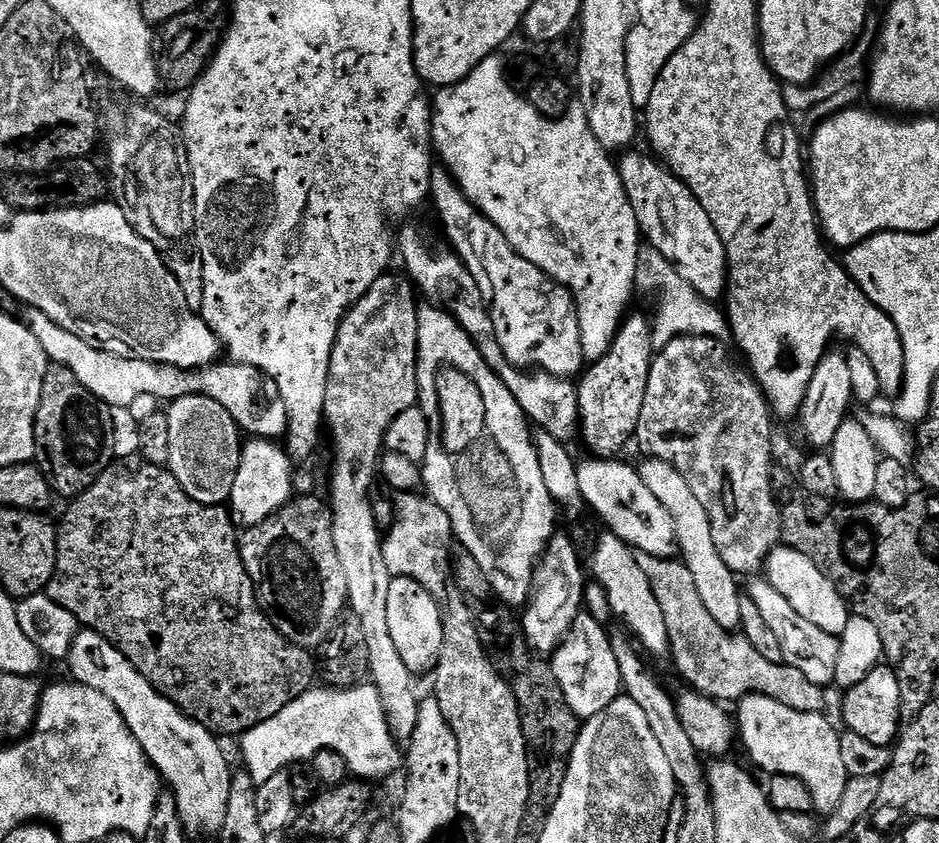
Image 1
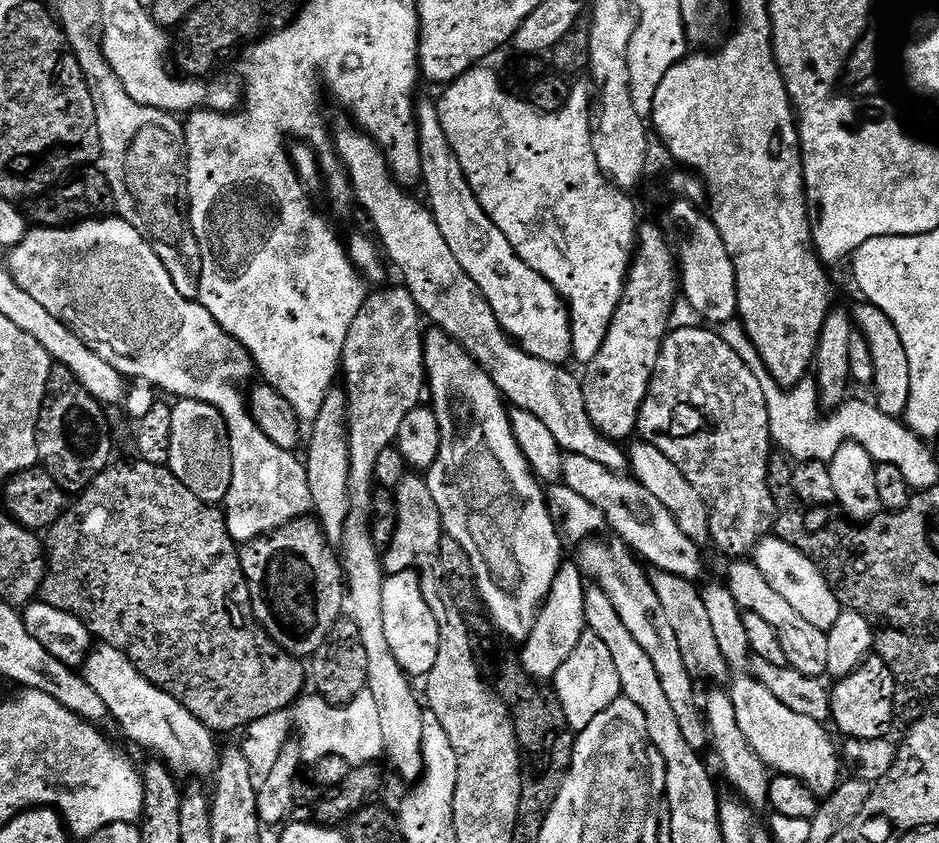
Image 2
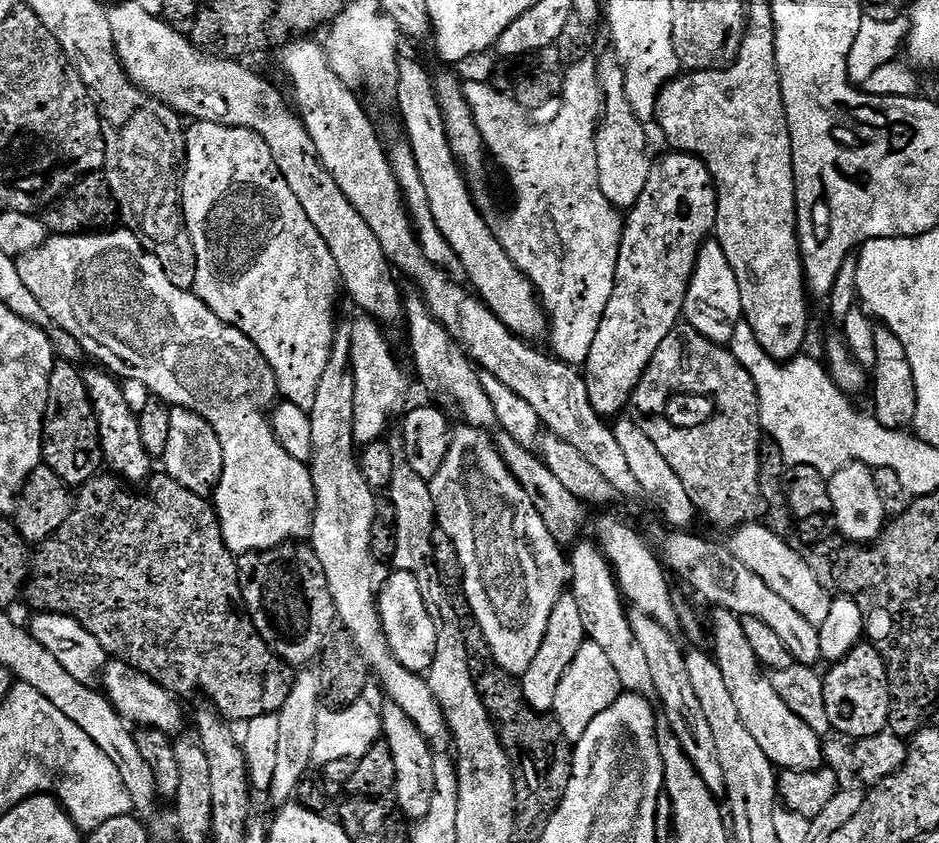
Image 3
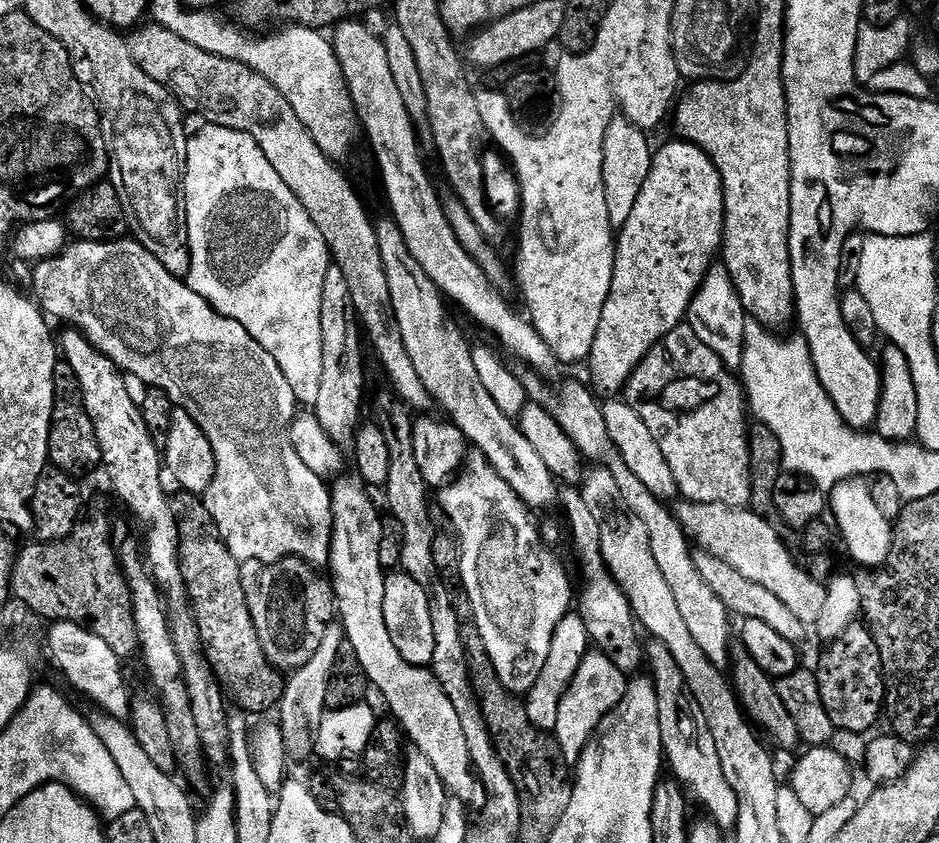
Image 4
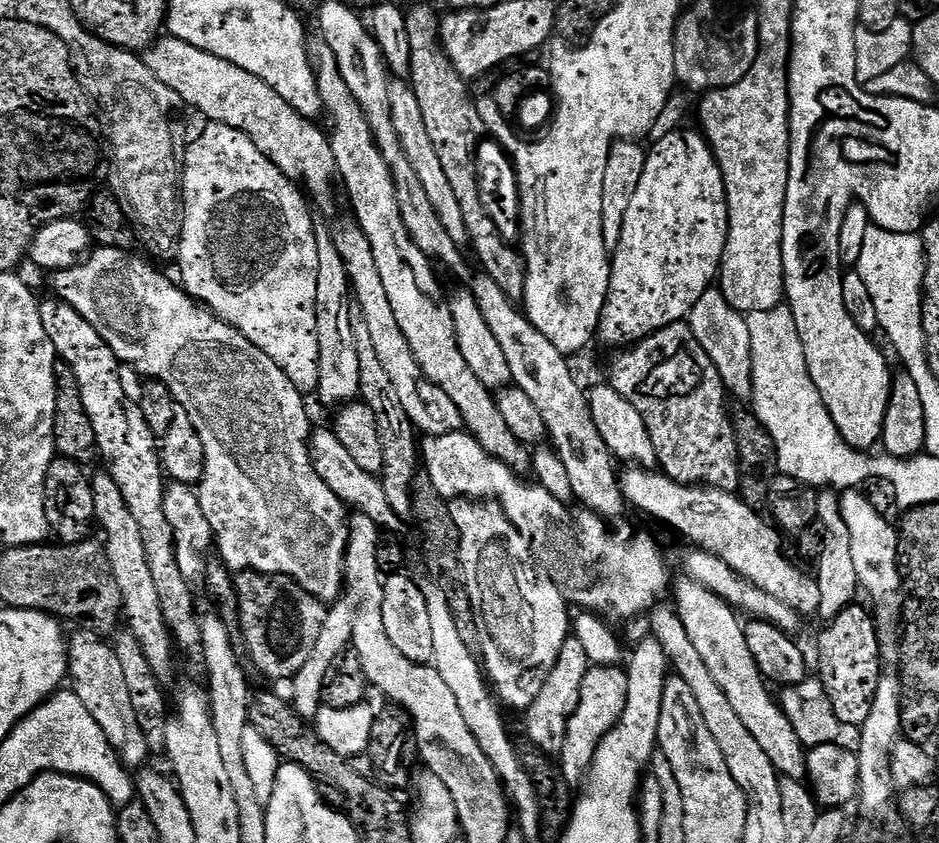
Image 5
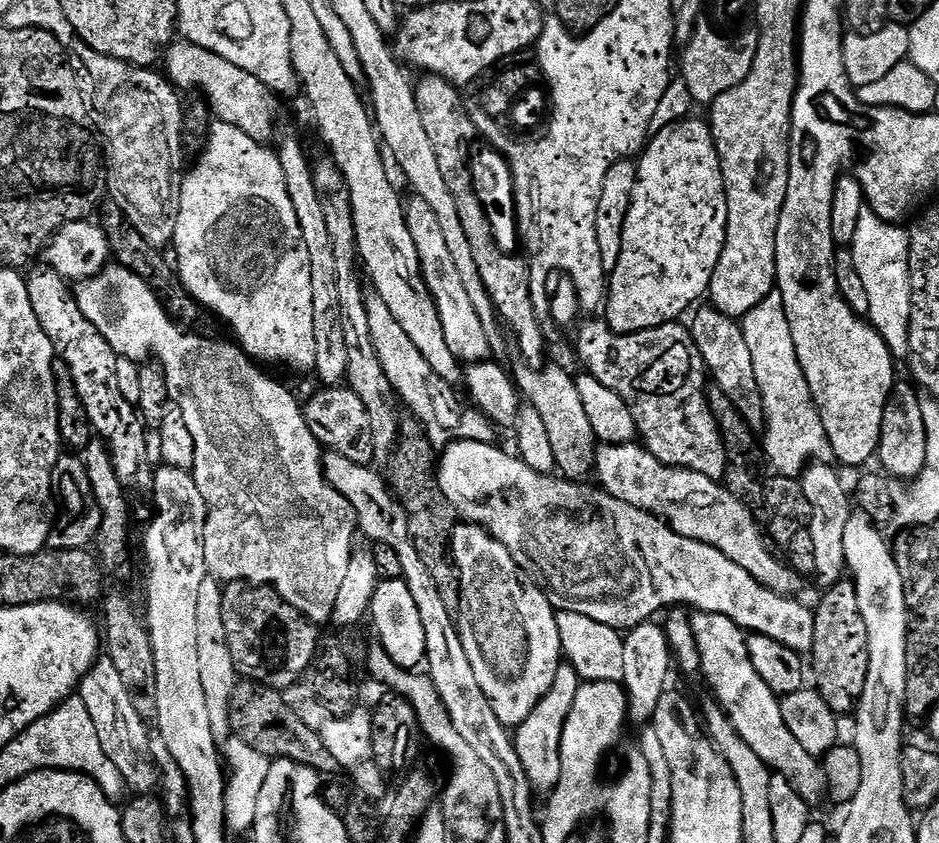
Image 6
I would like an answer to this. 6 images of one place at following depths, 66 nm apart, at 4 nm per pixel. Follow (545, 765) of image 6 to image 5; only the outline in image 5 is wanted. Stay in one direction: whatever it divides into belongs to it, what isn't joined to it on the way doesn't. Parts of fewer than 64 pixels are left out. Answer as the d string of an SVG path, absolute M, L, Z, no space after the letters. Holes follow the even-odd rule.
M575 638L565 640L556 658L556 665L548 671L548 677L538 693L538 698L534 698L532 705L526 709L528 736L536 747L533 749L544 754L560 753L564 745L568 719L576 709L582 688L582 678L588 673L589 667L588 655L586 650L582 650L580 643Z

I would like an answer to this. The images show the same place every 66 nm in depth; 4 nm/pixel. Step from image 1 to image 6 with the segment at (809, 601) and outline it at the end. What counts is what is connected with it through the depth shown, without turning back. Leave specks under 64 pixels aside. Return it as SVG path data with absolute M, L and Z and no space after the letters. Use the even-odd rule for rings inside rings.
M636 442L603 445L596 454L594 476L600 479L597 481L604 491L614 498L665 520L675 532L686 538L714 546L714 550L722 550L730 562L738 562L746 574L770 590L791 597L803 590L805 577L771 552L773 549L761 525L759 528L752 517L753 509L734 498L734 494L730 494L721 481L711 480L706 478L706 474L685 468L671 468Z

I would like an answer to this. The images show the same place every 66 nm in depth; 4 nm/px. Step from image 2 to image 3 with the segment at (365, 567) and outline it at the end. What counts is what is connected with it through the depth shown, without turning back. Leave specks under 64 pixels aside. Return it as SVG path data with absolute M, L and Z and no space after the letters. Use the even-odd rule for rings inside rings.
M360 318L352 324L350 356L354 370L354 438L360 446L381 439L388 423L409 407L408 372L396 361L392 344L384 332L387 331L382 325L371 318ZM391 702L385 704L385 708L382 708L382 740L390 746L390 754L394 754L396 771L394 800L401 813L409 821L415 822L423 818L426 810L430 810L430 802L434 798L433 745L400 707Z

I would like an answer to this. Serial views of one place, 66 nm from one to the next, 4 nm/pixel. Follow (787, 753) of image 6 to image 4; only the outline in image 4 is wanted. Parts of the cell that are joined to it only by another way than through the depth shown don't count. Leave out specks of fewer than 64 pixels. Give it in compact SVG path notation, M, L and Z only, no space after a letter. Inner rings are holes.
M587 383L584 384L568 384L561 390L560 397L556 400L556 408L554 407L556 420L564 433L571 438L581 457L588 459L589 456L590 459L596 460L592 462L608 469L622 494L622 502L626 502L626 506L635 516L642 518L646 534L650 534L650 550L666 578L667 585L670 586L671 593L674 594L674 602L678 602L678 611L682 614L690 634L694 636L694 642L698 642L702 654L710 658L715 668L727 669L734 647L734 624L732 628L731 622L728 621L728 607L722 602L722 598L714 594L714 590L710 590L710 586L706 586L702 574L698 574L690 541L684 534L684 527L676 521L673 511L649 488L642 486L642 478L637 478L630 466L626 466L610 434L606 434L604 413L601 405L596 405L597 397L593 389Z

